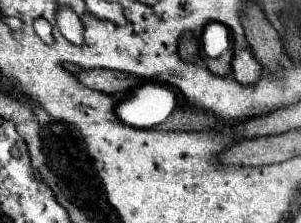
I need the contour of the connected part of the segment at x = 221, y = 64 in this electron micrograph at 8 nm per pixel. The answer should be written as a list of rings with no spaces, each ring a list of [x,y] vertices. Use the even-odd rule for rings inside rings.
[[[228,48],[222,56],[218,56],[218,58],[208,58],[208,56],[204,56],[204,62],[206,62],[206,66],[210,68],[210,72],[214,72],[214,74],[218,74],[218,76],[228,76],[230,74],[230,70],[232,70],[232,56],[234,56],[234,48]]]

